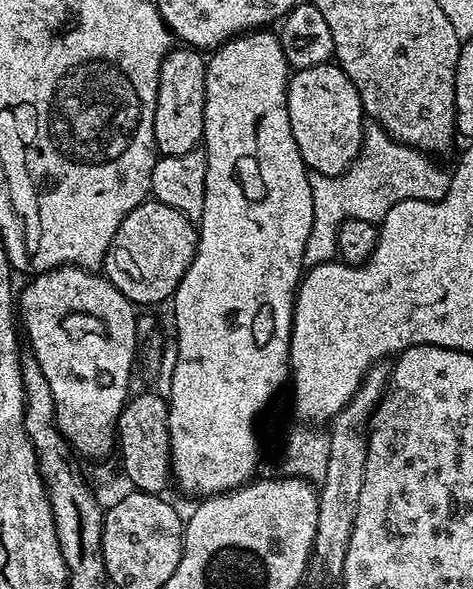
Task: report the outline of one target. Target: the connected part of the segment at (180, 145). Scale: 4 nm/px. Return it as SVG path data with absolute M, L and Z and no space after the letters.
M176 46L166 54L158 78L154 114L154 142L160 156L190 154L201 147L204 138L205 67L205 57L195 48Z

